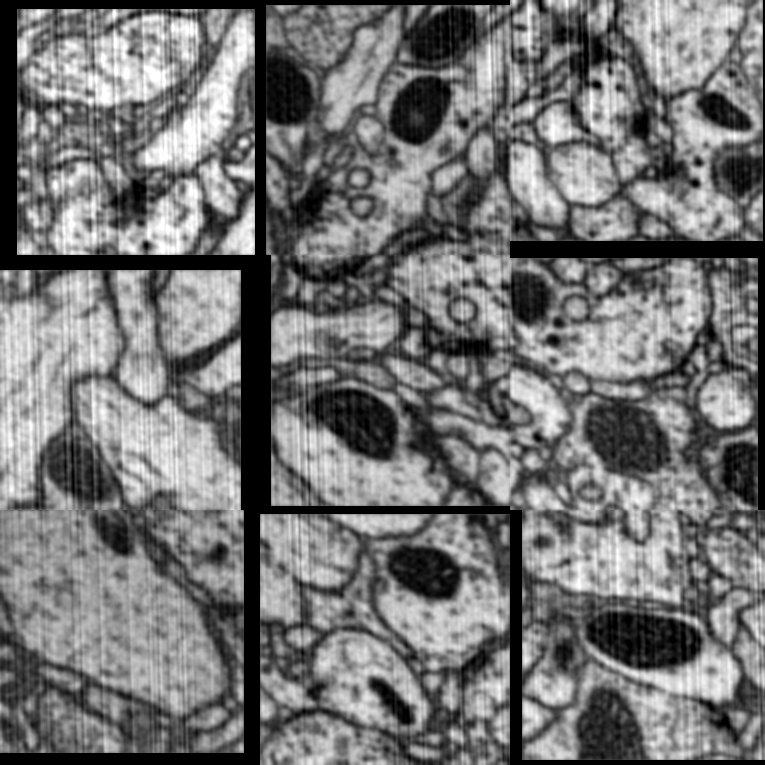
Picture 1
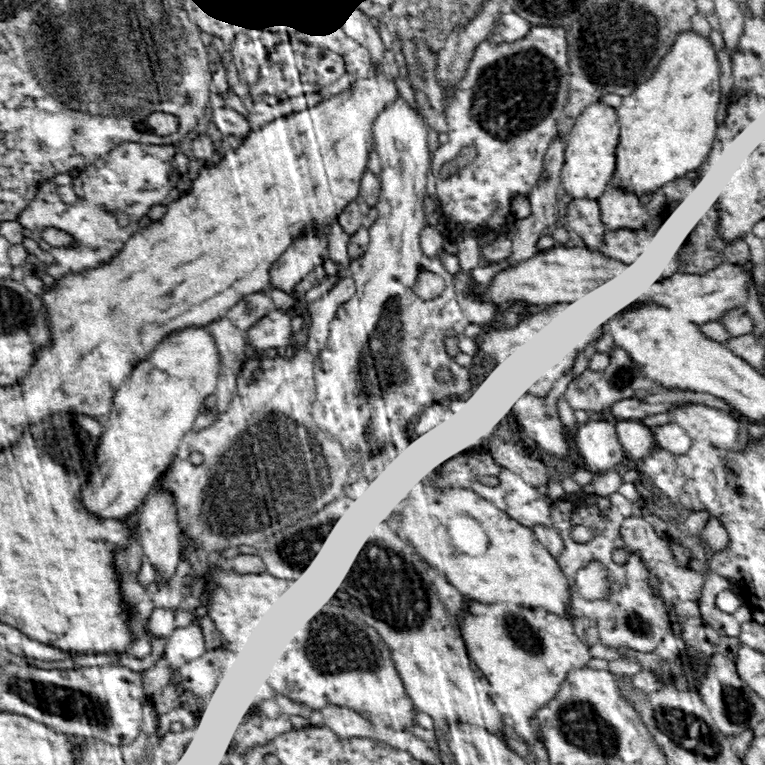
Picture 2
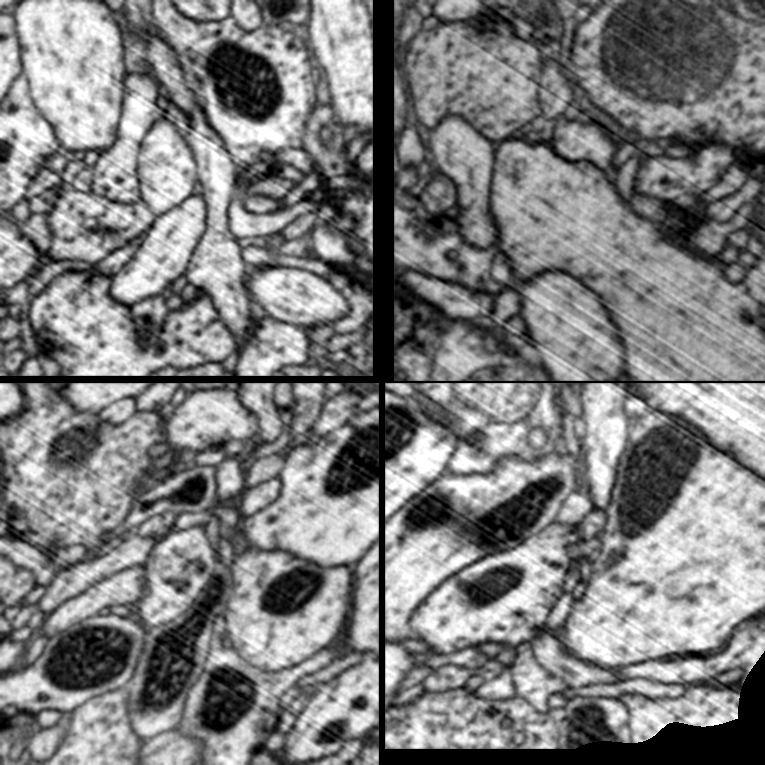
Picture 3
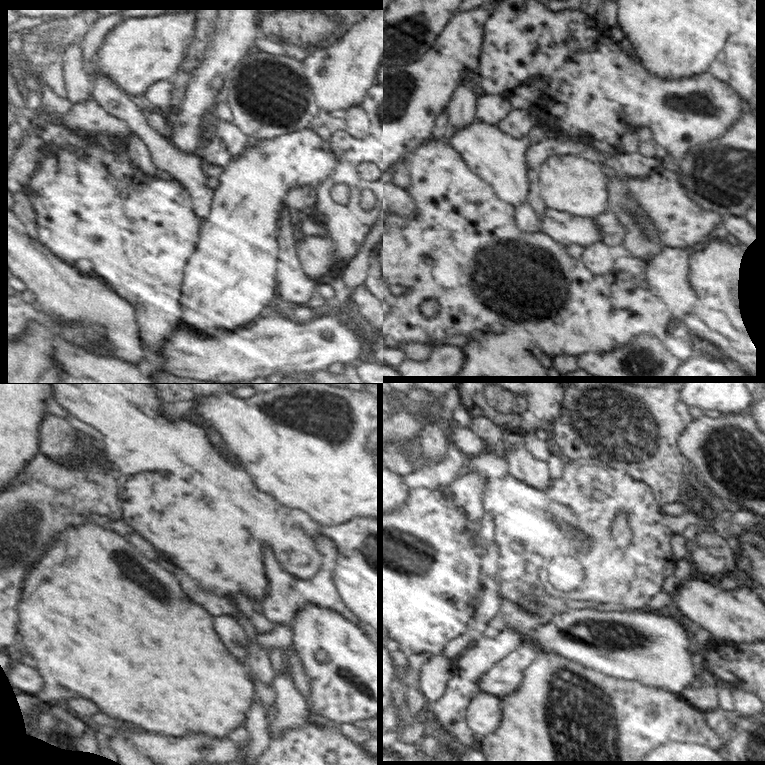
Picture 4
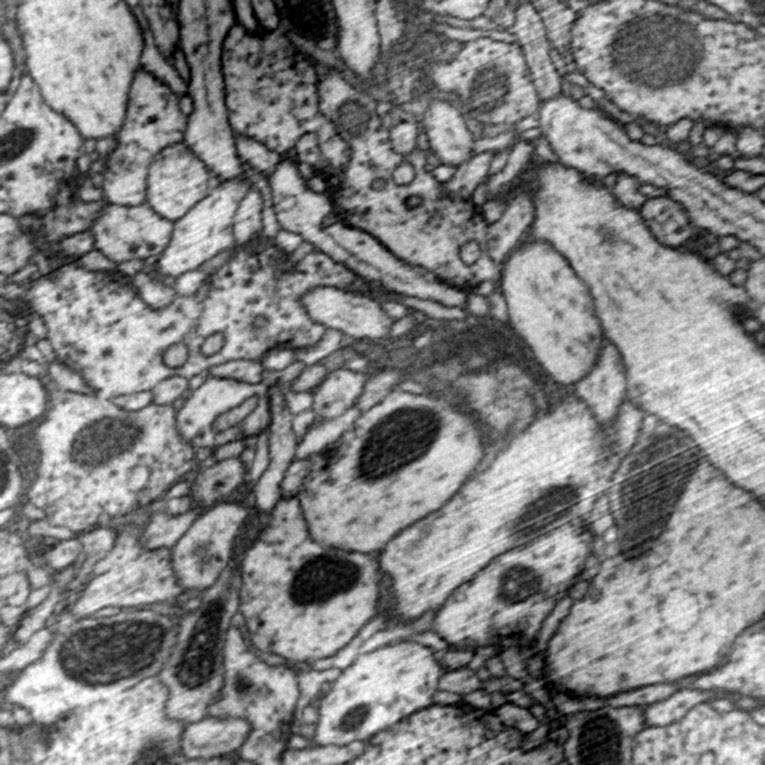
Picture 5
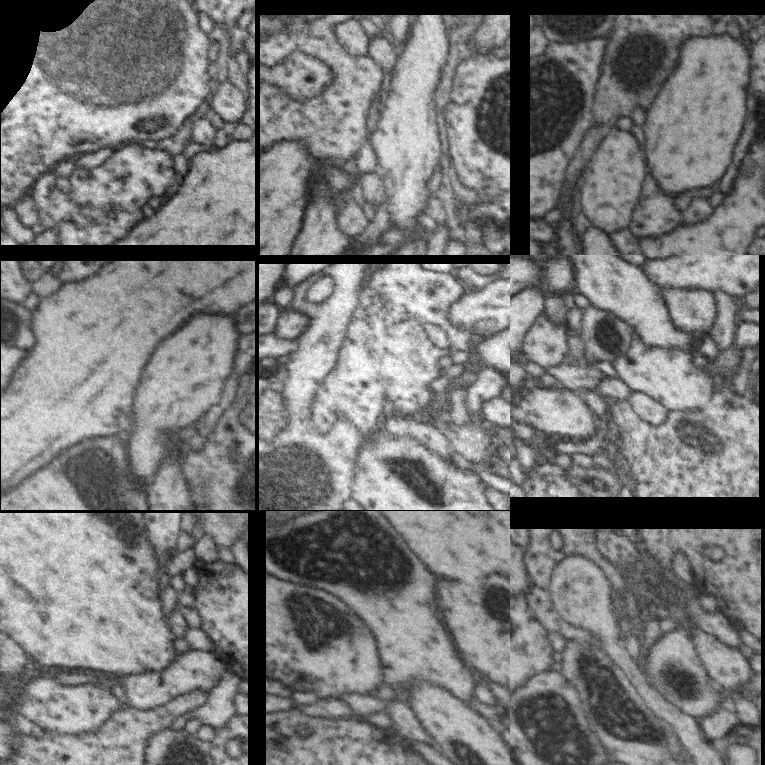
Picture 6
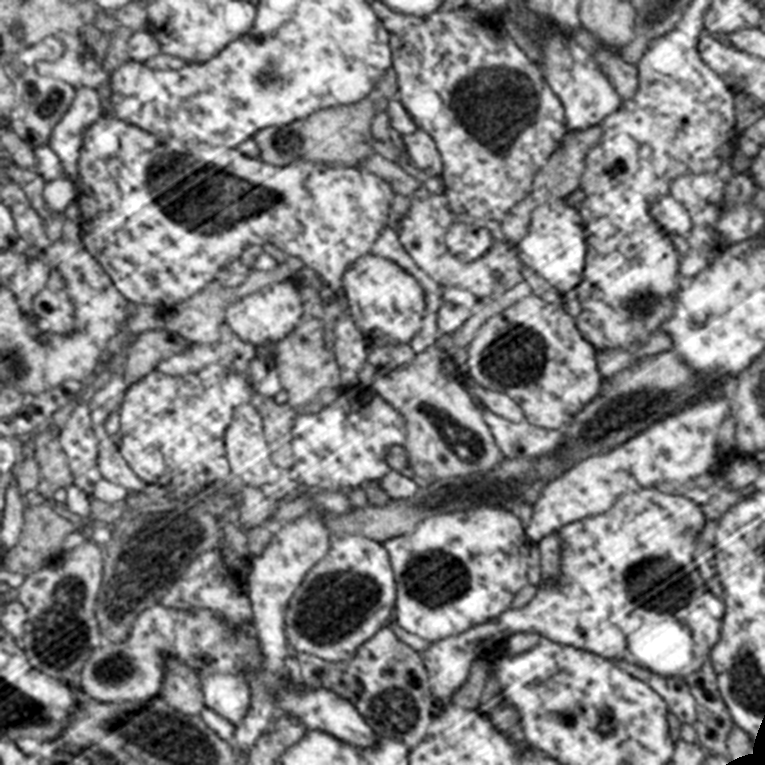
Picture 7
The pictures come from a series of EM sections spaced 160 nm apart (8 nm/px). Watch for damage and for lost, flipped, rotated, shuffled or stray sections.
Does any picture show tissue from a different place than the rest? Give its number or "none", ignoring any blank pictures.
7

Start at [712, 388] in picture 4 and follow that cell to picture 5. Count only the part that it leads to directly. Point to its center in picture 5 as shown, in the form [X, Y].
[16, 400]

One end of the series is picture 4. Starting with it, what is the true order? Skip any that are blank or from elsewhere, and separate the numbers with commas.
4, 1, 5, 3, 6, 2

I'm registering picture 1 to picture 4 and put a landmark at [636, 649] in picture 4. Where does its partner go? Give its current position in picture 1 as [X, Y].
[648, 648]

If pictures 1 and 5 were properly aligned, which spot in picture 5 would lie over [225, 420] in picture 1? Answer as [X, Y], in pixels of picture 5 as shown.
[524, 406]

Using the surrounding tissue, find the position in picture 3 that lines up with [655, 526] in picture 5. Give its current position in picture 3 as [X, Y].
[657, 509]

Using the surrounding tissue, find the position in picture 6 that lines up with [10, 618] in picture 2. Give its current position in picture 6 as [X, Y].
[14, 630]

